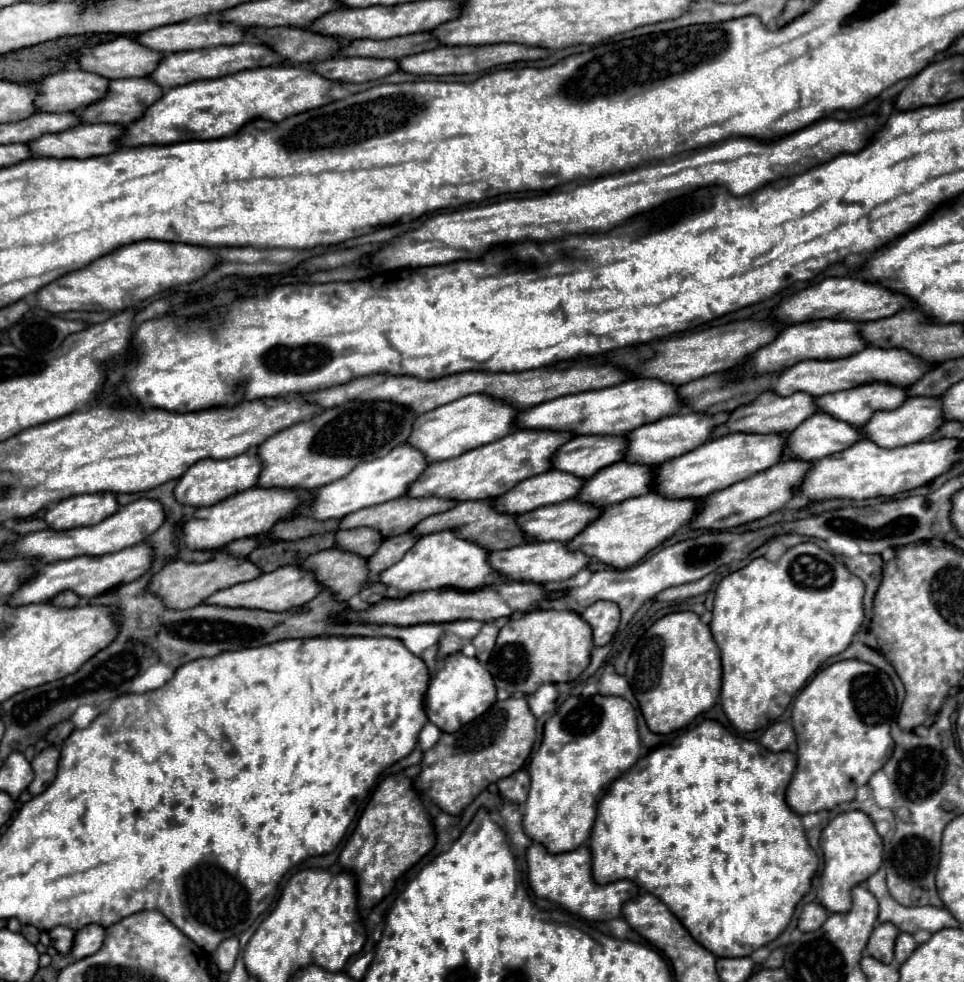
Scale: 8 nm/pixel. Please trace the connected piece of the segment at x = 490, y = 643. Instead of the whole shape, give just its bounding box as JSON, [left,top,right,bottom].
[472,623,498,663]

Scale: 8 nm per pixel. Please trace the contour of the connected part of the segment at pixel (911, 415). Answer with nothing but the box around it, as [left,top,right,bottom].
[860,397,944,449]

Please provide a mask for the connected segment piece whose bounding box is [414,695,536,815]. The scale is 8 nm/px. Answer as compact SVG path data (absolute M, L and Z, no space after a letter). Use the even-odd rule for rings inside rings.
M522 695L496 701L484 715L460 727L456 733L442 733L440 741L428 749L420 763L420 773L414 779L418 795L428 797L444 813L460 815L476 795L502 777L518 771L528 759L536 739L536 717L530 713Z

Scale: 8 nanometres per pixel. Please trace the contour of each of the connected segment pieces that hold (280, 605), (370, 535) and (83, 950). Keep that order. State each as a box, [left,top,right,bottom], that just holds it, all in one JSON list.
[[206,567,322,611],[336,527,380,557],[72,925,104,959]]

